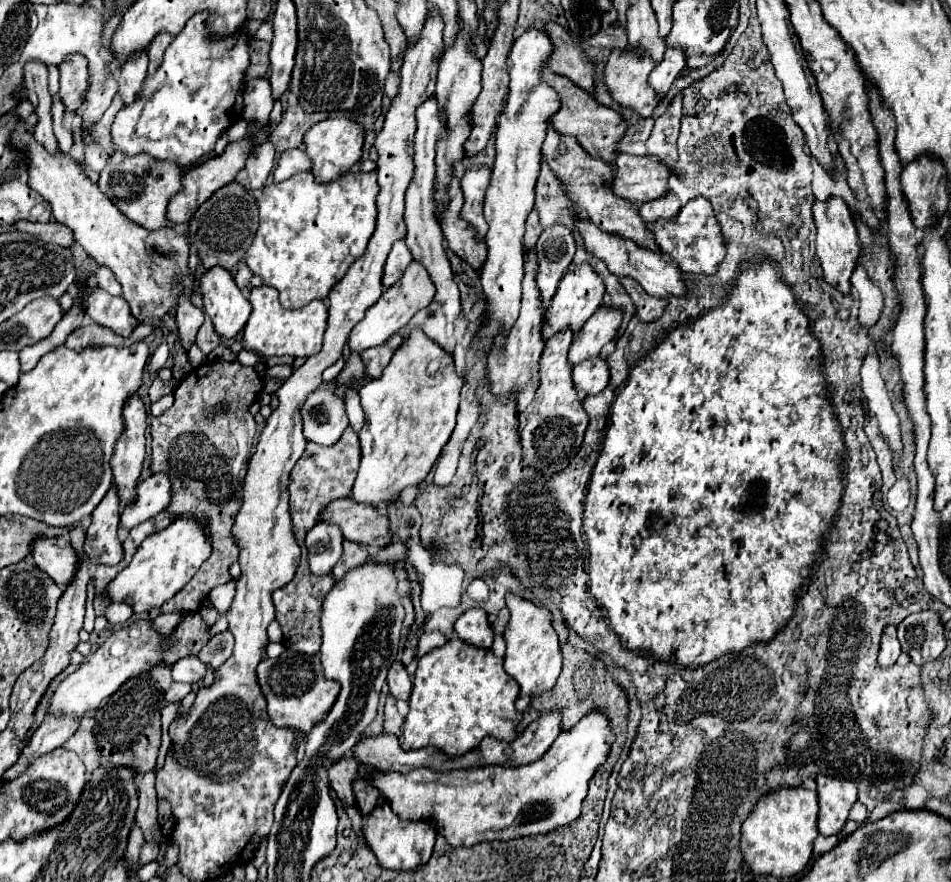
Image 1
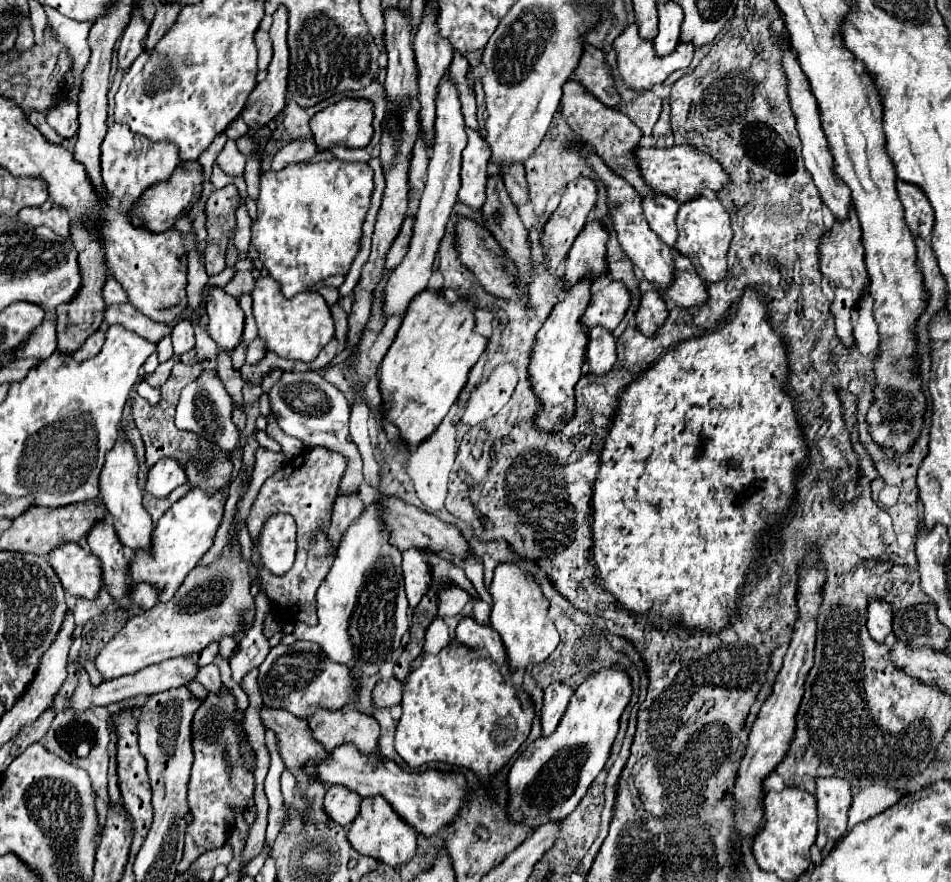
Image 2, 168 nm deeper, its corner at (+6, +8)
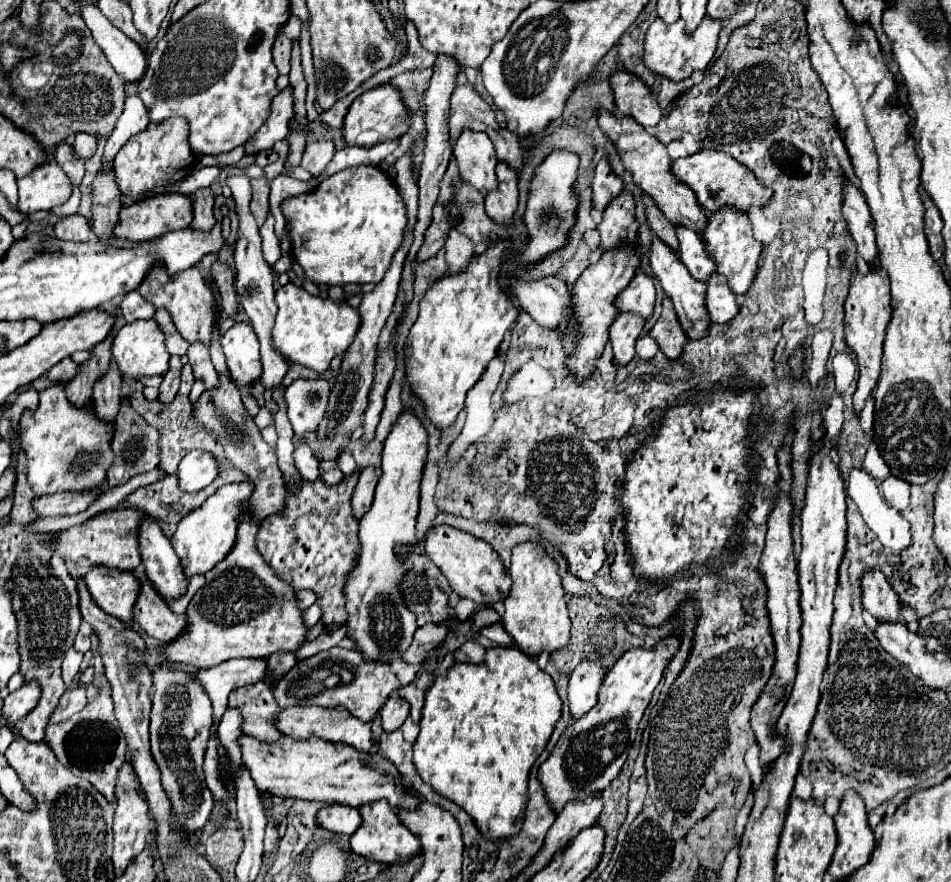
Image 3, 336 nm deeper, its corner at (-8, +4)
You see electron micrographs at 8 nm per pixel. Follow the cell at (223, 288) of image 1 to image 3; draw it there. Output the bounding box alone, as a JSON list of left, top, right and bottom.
[221,322,261,386]

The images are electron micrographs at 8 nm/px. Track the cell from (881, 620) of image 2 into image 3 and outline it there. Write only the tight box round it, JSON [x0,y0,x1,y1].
[861,570,901,622]

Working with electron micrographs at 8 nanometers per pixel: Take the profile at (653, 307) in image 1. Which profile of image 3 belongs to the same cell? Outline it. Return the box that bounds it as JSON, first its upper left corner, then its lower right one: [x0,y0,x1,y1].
[649,296,687,358]

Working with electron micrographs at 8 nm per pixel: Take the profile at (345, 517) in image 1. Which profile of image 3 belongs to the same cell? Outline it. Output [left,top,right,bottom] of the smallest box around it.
[425,526,511,606]

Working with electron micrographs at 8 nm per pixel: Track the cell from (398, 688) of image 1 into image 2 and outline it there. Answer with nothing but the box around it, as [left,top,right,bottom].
[373,678,401,708]

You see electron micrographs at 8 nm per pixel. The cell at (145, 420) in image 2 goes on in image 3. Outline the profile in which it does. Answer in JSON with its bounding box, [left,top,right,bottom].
[131,364,227,474]

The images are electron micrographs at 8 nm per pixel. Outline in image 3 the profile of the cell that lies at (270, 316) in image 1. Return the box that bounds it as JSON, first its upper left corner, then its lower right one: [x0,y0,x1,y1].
[273,282,359,374]

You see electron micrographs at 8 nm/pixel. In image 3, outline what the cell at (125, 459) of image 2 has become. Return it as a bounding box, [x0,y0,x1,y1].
[139,518,189,598]

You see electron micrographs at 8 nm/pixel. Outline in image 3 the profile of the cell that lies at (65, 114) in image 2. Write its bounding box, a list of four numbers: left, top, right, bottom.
[73,132,97,158]

